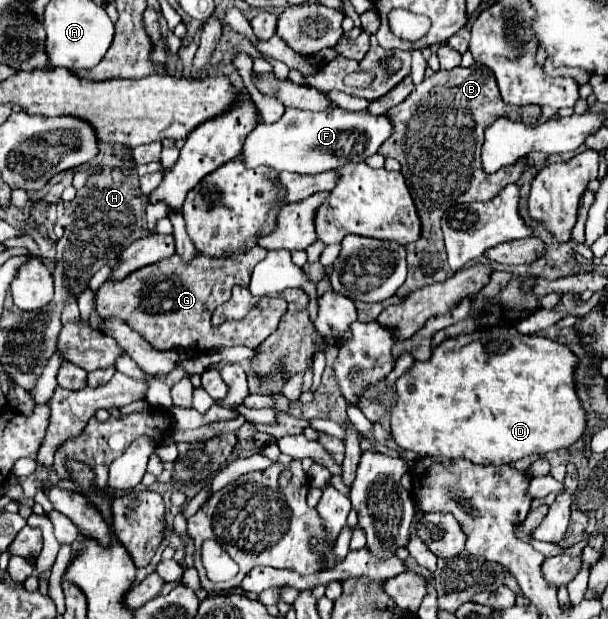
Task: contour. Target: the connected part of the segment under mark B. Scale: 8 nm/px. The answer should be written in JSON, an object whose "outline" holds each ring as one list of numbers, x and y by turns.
{"outline":[[472,64,470,68,458,66,448,72,438,70,434,76,424,78,418,86,414,86,402,104,390,108,388,116,394,124,394,132,390,140,378,148,378,154,396,158,402,164,400,172,406,178,422,220,420,240,406,246,408,278,402,288,398,288,398,296,402,298,406,292,414,292,434,282,444,282,454,274,446,262,440,230,442,212,458,202,492,200,506,184,518,182,528,166,528,156,524,156,518,164,510,164,510,168,500,168,498,172,486,176,480,160,484,130,498,116,508,116,510,120,526,124,538,124,538,116,524,116,520,108,504,104,500,92,496,90,494,74,490,68,478,64]]}

